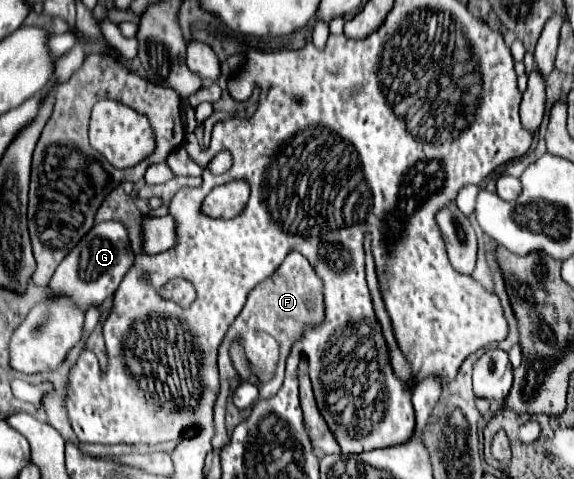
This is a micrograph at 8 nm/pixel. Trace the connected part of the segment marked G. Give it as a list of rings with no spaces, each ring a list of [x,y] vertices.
[[[103,222],[95,224],[93,230],[63,258],[55,270],[49,290],[53,294],[63,294],[73,302],[79,302],[83,310],[89,310],[93,304],[101,304],[105,298],[113,296],[119,288],[123,276],[133,266],[133,252],[129,246],[127,226],[123,222]]]

